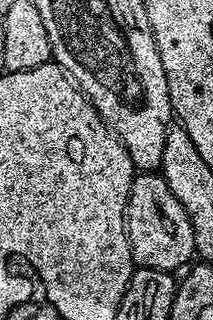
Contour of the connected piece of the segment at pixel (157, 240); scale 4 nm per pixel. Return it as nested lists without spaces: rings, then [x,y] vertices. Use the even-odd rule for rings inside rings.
[[[142,172],[134,175],[125,211],[125,232],[129,236],[129,249],[137,268],[176,273],[177,268],[184,269],[194,259],[197,250],[195,230],[191,230],[191,218],[187,214],[187,210],[183,210],[183,202],[179,202],[179,198],[175,198],[175,194],[171,194],[171,186],[167,186],[165,177],[157,172]]]

